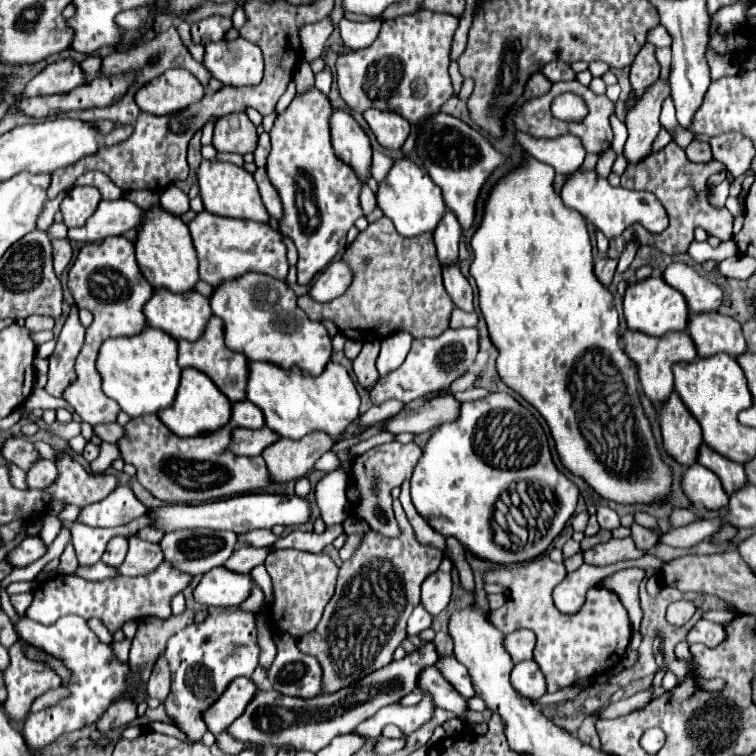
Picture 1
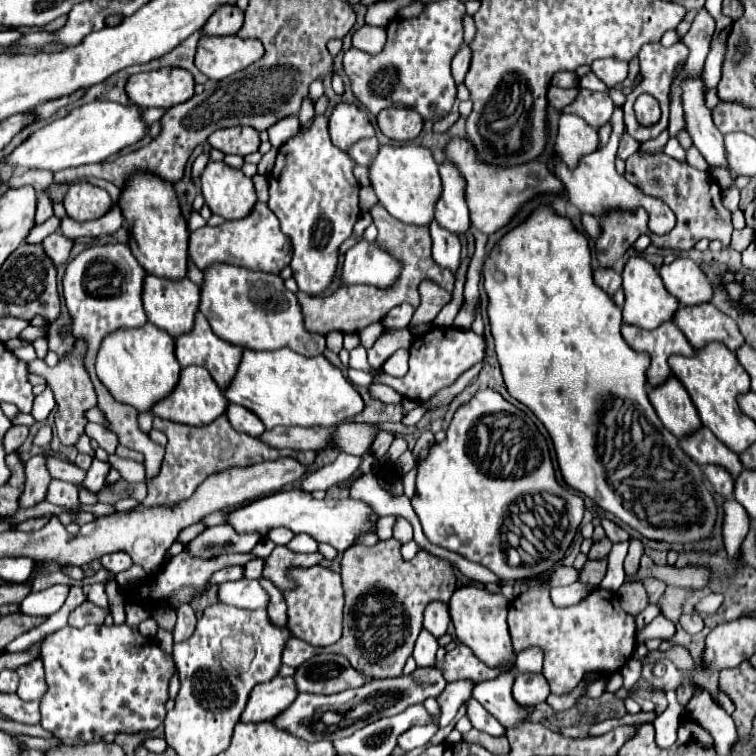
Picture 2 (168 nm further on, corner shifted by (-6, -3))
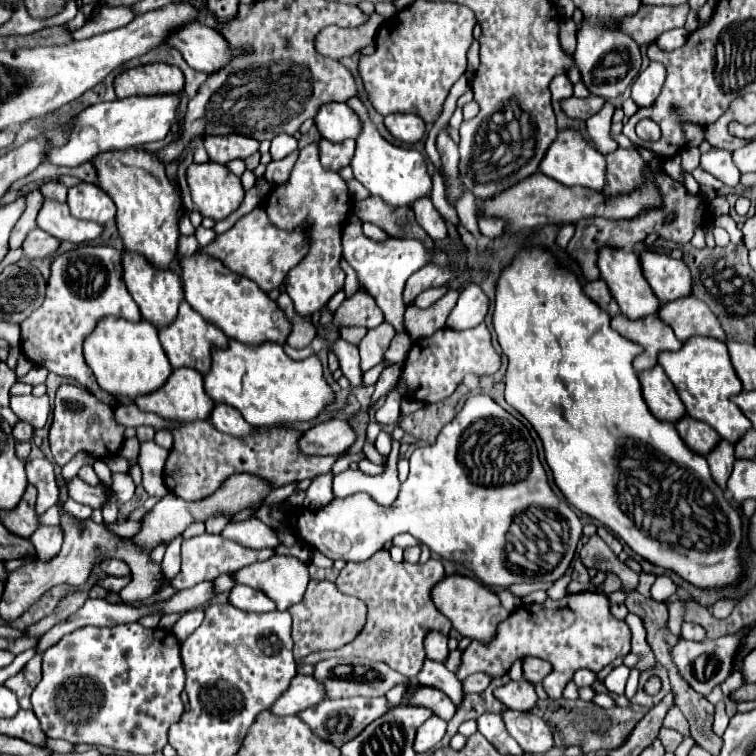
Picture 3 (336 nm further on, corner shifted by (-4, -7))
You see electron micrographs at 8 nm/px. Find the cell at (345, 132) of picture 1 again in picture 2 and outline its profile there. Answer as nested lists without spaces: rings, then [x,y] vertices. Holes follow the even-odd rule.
[[[338,104],[330,116],[330,136],[334,146],[340,150],[350,150],[356,142],[374,136],[374,126],[370,124],[364,110],[354,104]]]

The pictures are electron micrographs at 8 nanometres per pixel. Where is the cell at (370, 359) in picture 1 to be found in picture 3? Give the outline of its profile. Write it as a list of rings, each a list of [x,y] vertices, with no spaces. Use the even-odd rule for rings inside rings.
[[[382,322],[380,326],[368,330],[366,338],[360,342],[360,368],[362,372],[370,370],[372,366],[382,362],[382,354],[388,348],[388,342],[394,338],[396,330],[388,322]]]

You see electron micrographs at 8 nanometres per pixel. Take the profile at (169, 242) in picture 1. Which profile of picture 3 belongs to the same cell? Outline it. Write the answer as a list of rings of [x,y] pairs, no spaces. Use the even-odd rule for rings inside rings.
[[[128,148],[98,154],[92,158],[92,166],[96,168],[100,188],[118,208],[116,224],[124,248],[140,252],[158,268],[168,268],[178,250],[178,210],[182,202],[176,188],[166,178],[164,162],[156,154],[144,152],[142,148]]]

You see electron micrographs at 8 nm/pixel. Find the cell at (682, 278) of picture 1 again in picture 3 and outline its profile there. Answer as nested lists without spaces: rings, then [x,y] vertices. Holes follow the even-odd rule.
[[[644,250],[640,254],[640,266],[646,282],[650,284],[656,298],[660,298],[660,302],[690,296],[690,270],[682,260],[676,260],[668,254]]]

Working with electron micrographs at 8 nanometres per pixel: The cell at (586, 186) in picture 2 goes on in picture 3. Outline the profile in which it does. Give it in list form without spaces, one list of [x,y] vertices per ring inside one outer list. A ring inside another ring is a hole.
[[[576,128],[558,132],[556,140],[550,144],[544,160],[540,162],[540,172],[546,174],[548,178],[554,178],[556,182],[560,182],[564,186],[580,184],[580,186],[586,186],[592,190],[604,190],[604,186],[606,186],[604,170],[606,170],[606,158]]]

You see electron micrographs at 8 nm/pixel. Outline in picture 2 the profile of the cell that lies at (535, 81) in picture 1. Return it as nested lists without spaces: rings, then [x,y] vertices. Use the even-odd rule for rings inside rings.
[[[550,86],[550,88],[548,88],[548,104],[550,104],[552,108],[560,110],[560,108],[568,106],[570,102],[574,102],[574,94],[576,94],[574,88],[562,90],[562,88],[558,88],[558,86]]]

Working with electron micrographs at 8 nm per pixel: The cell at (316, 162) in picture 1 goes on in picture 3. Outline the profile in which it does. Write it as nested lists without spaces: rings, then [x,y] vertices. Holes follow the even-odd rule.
[[[310,144],[304,150],[300,150],[288,184],[274,186],[264,206],[272,222],[280,228],[294,230],[304,222],[312,224],[310,228],[312,246],[308,258],[302,262],[302,266],[292,268],[284,282],[286,292],[294,302],[294,310],[302,318],[310,318],[312,312],[326,306],[326,302],[344,286],[344,270],[340,268],[340,258],[342,258],[340,236],[342,236],[344,222],[352,210],[352,198],[348,194],[346,182],[338,176],[338,172],[324,170],[320,166],[316,144]]]

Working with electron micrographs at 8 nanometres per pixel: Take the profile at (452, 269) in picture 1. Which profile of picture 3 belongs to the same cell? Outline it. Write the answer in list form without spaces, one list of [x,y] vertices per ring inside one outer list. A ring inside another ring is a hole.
[[[420,198],[418,202],[412,202],[410,208],[414,210],[418,224],[428,232],[428,236],[432,240],[440,240],[440,238],[448,236],[446,222],[440,216],[440,212],[434,208],[434,204],[432,204],[430,198]]]

